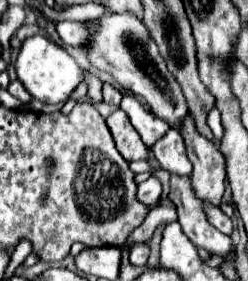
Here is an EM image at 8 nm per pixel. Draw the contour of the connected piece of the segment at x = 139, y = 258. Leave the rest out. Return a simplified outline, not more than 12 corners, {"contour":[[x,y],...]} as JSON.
{"contour":[[135,243],[129,249],[133,265],[147,265],[149,245]]}

